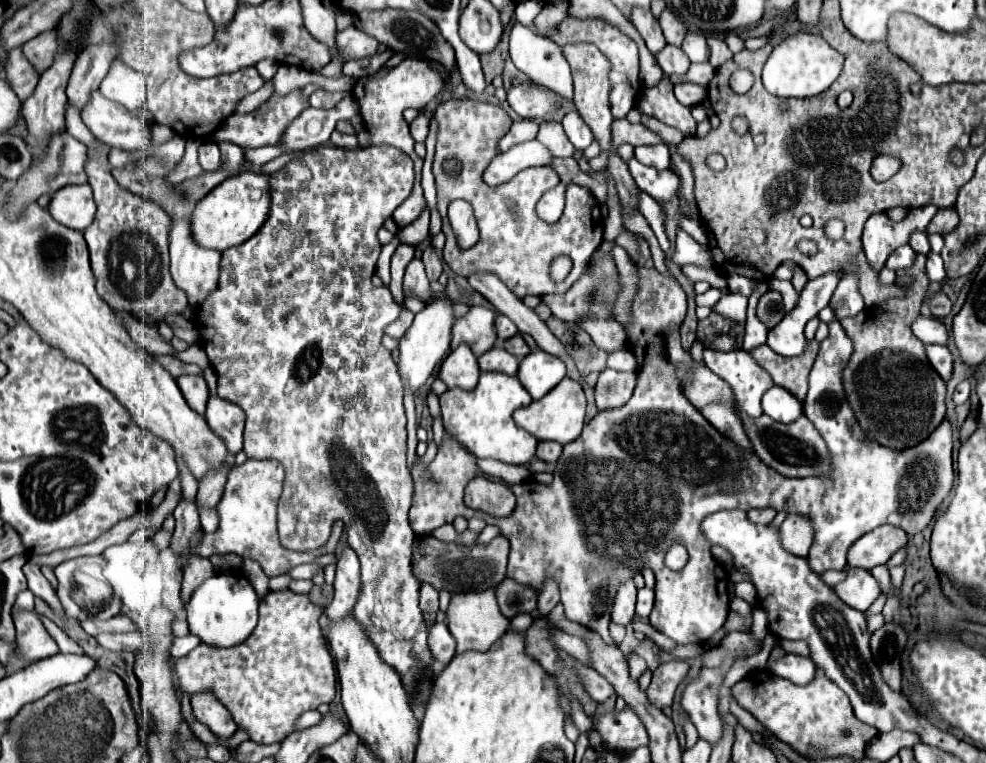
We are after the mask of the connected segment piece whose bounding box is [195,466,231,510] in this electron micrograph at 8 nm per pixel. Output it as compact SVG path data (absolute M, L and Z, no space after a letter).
M227 466L227 470L223 470L223 474L211 474L211 478L203 478L203 482L199 482L199 492L197 492L197 500L195 500L197 508L211 510L219 504L229 470L231 470L231 466Z

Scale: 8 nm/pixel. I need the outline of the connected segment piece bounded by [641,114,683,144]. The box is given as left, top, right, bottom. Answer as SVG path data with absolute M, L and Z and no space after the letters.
M641 116L641 122L649 128L649 130L653 130L653 132L657 132L663 140L665 140L665 144L673 144L673 142L681 142L683 140L683 134L679 134L679 130L675 130L675 128L669 128L667 124L663 124L663 122L659 122L659 120L655 120L655 118L651 118L651 116Z

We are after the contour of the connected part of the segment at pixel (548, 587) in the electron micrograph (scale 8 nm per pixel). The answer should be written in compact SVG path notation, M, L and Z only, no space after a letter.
M547 580L543 592L539 594L539 602L537 602L537 610L539 610L537 620L545 620L549 616L549 612L557 606L557 602L559 602L559 588L553 580Z

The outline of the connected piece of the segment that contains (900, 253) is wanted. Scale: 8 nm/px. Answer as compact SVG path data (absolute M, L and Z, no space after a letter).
M905 244L905 246L899 246L899 248L887 258L887 266L889 266L891 270L901 270L901 268L909 268L909 266L913 264L913 260L915 260L915 252L913 252L913 248L911 248L909 244Z

